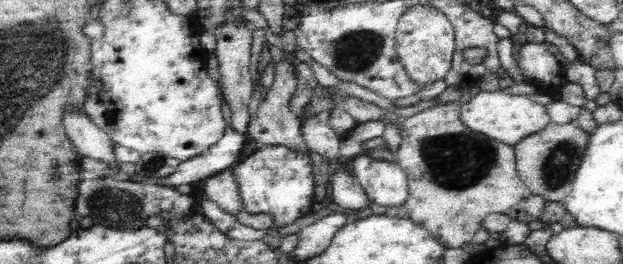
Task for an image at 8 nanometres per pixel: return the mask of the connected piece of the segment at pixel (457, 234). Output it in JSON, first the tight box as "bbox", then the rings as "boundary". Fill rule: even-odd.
{"bbox":[310,85,546,248],"boundary":[[[321,85],[315,88],[310,100],[316,95],[330,97],[332,108],[346,111],[356,122],[385,118],[389,124],[397,125],[402,140],[395,151],[395,162],[407,174],[407,218],[426,227],[445,248],[463,248],[473,243],[484,216],[492,212],[527,223],[540,218],[546,199],[532,194],[521,181],[513,146],[470,130],[462,122],[459,102],[438,103],[415,115],[401,117],[375,103],[336,89],[325,90]]]}

